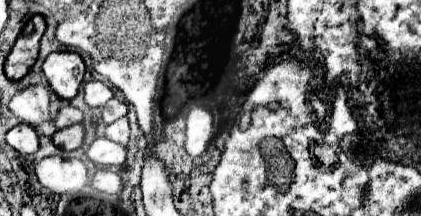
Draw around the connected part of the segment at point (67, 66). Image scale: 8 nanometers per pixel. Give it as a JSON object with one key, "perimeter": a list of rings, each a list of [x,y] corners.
{"perimeter":[[[54,52],[42,64],[50,88],[62,100],[76,96],[84,78],[84,68],[84,60],[76,52]]]}

